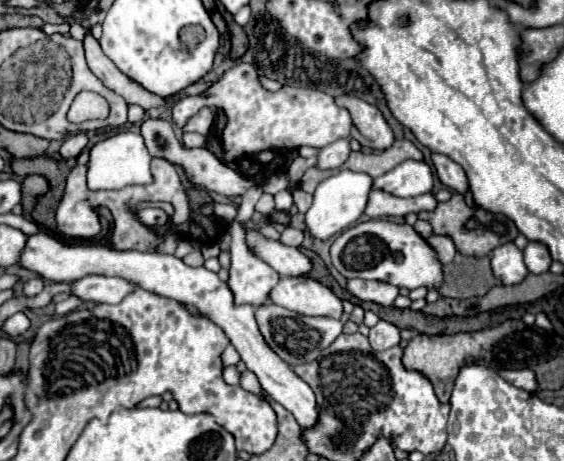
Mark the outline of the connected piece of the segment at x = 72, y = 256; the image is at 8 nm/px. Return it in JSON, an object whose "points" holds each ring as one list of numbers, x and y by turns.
{"points":[[37,232,37,234,27,236,27,242,21,250,17,264,25,270,31,270,31,272,43,276,45,280,51,280,51,282,73,282,73,280,79,280,89,274,121,276,121,278,131,280,139,288,149,290,153,294,167,296,177,302,189,302,189,304,197,306,201,312,207,312,209,320,215,322,227,334,231,344,237,348,241,360,259,378,263,390,275,402,279,402,283,408,287,408,295,416,295,420,299,422,301,428,313,430,317,426,319,410,317,410,317,400,315,400,311,386,305,380,301,380,295,374,295,370,267,346,267,342,263,340,263,336,255,324,255,318,253,318,255,306,249,306,249,304,235,306,227,284,221,282,219,276,215,272,207,270,205,266,191,268,177,256,169,256,169,254,151,254,151,252,139,252,139,250,115,252,107,246,65,242,65,240,55,238,53,234,47,234,47,232]]}

